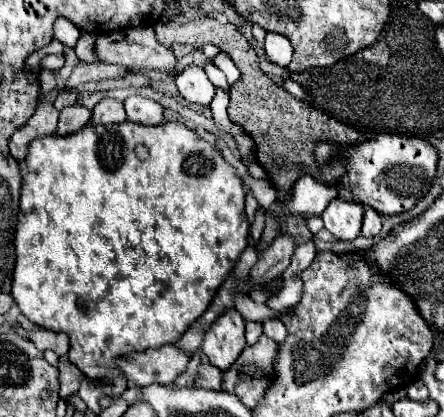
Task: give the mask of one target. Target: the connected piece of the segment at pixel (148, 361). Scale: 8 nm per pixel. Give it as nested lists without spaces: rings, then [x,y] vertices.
[[[160,346],[144,352],[130,352],[128,356],[122,356],[116,364],[120,372],[138,386],[172,386],[176,376],[180,376],[186,370],[188,360],[190,354],[174,346]]]

